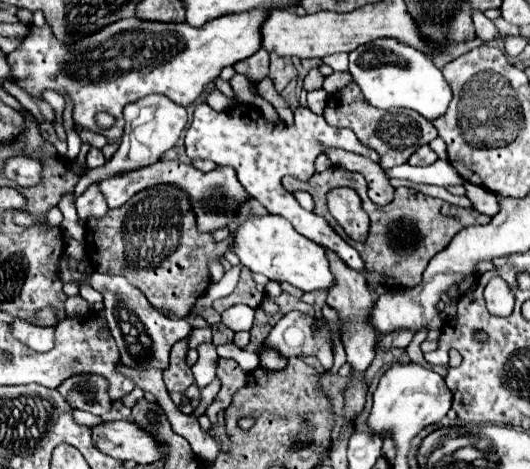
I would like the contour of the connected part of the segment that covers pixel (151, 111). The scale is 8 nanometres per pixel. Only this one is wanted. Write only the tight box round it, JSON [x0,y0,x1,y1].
[74,95,187,198]

